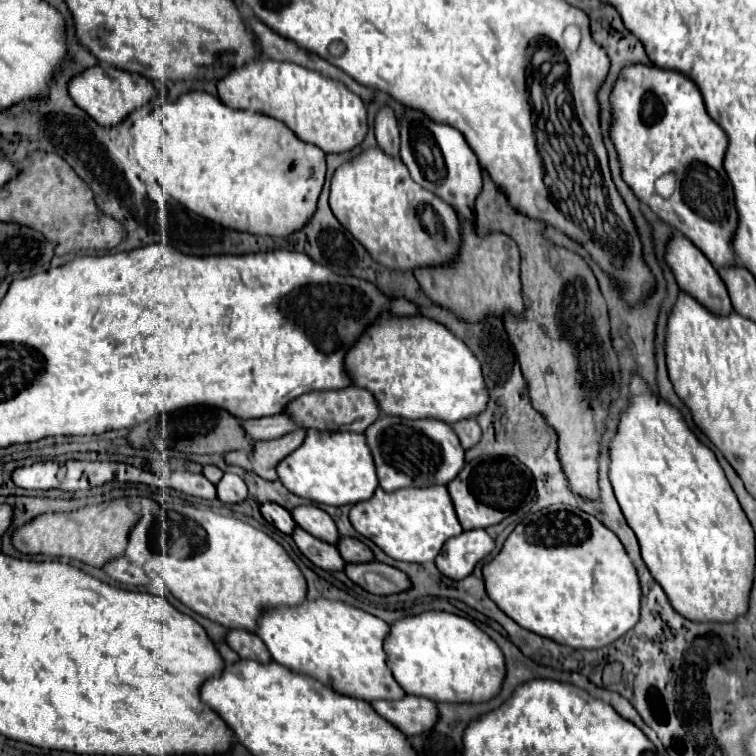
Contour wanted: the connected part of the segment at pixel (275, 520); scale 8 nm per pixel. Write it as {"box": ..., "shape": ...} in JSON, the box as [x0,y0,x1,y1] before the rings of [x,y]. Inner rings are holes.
{"box":[260,503,296,535],"shape":[[[264,503],[264,505],[260,507],[260,511],[262,511],[264,519],[266,519],[270,525],[274,525],[276,529],[280,529],[280,531],[286,533],[286,535],[292,535],[296,523],[294,523],[292,515],[290,515],[284,507],[280,507],[280,505],[276,505],[276,503]]]}

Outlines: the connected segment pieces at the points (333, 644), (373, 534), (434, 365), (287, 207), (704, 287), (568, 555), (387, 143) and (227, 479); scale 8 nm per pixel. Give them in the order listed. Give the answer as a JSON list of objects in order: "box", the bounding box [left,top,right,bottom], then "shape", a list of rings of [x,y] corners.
[{"box":[258,599,406,703],"shape":[[[318,599],[304,601],[298,607],[280,607],[264,611],[258,623],[258,637],[266,643],[274,661],[280,665],[314,677],[316,681],[332,687],[334,691],[358,697],[368,703],[378,699],[402,699],[406,693],[396,683],[388,667],[384,639],[388,623],[342,601]]]},{"box":[350,485,462,563],"shape":[[[446,485],[400,489],[394,493],[386,493],[378,487],[372,499],[360,501],[350,509],[350,523],[360,535],[374,541],[388,557],[410,563],[434,561],[446,539],[462,533]]]},{"box":[346,315,488,423],"shape":[[[384,315],[376,327],[364,331],[364,339],[346,355],[352,385],[368,389],[380,411],[404,419],[434,417],[456,423],[484,411],[488,391],[482,369],[472,351],[444,325],[414,315],[412,319],[392,319]]]},{"box":[130,91,326,237],"shape":[[[200,91],[186,93],[174,103],[164,101],[162,105],[154,105],[154,109],[152,107],[140,109],[130,119],[132,119],[132,147],[134,147],[138,163],[156,177],[156,181],[162,185],[166,195],[170,195],[172,199],[182,203],[186,209],[198,213],[200,217],[210,219],[210,221],[214,221],[226,229],[234,229],[234,231],[242,231],[242,233],[268,235],[268,237],[288,237],[288,235],[296,233],[300,227],[304,227],[304,223],[308,223],[308,219],[312,219],[312,215],[316,213],[318,197],[320,197],[320,191],[322,191],[324,179],[326,179],[326,153],[322,149],[318,149],[316,145],[300,141],[288,127],[284,127],[284,123],[270,119],[270,117],[264,117],[260,113],[230,109],[218,97],[212,97],[212,95],[200,93]]]},{"box":[666,235,734,315],"shape":[[[674,235],[670,239],[668,251],[666,251],[666,261],[672,267],[680,289],[688,291],[688,295],[692,295],[694,299],[700,299],[700,303],[704,303],[704,307],[708,307],[708,311],[716,311],[716,315],[724,315],[724,311],[734,311],[730,305],[726,285],[720,279],[718,271],[712,267],[712,263],[706,259],[706,255],[698,247],[694,247],[686,237]]]},{"box":[482,505,640,649],"shape":[[[552,505],[552,507],[546,507],[542,511],[536,511],[536,513],[530,513],[528,517],[524,517],[520,521],[520,525],[516,525],[516,529],[508,535],[508,539],[504,541],[500,553],[488,561],[484,567],[482,567],[482,575],[484,575],[484,583],[486,583],[486,593],[488,597],[510,617],[514,619],[520,627],[536,633],[536,635],[542,635],[542,637],[548,637],[556,643],[562,643],[562,645],[568,645],[568,647],[574,647],[574,649],[600,649],[604,645],[610,645],[614,643],[616,639],[620,639],[624,635],[624,631],[630,631],[638,619],[640,619],[640,581],[638,581],[638,575],[636,575],[636,569],[634,565],[630,563],[620,539],[604,527],[602,521],[598,521],[596,517],[580,511],[580,509],[574,509],[574,507],[566,507],[566,505]]]},{"box":[374,107,400,157],"shape":[[[384,107],[384,109],[378,111],[374,133],[376,133],[378,147],[386,155],[400,157],[400,131],[398,131],[398,123],[396,123],[396,117],[394,117],[392,109]]]},{"box":[216,473,248,505],"shape":[[[226,473],[222,481],[216,485],[216,489],[218,489],[218,499],[222,503],[234,505],[234,503],[242,503],[248,499],[248,489],[244,487],[244,481],[238,475]]]}]

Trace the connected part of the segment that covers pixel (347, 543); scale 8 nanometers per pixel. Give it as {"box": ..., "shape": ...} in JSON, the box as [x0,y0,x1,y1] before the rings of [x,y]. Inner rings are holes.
{"box":[336,537,374,563],"shape":[[[342,537],[336,547],[346,563],[372,563],[374,561],[374,553],[358,539]]]}

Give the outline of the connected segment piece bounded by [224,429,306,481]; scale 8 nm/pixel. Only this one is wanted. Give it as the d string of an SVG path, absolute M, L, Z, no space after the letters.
M296 429L290 431L288 435L282 435L280 439L272 439L272 441L256 441L250 453L242 453L242 451L232 451L224 455L224 461L228 465L238 465L246 471L252 471L256 475L260 475L262 479L268 481L276 481L276 465L288 457L294 449L298 449L302 445L306 437L304 429Z

